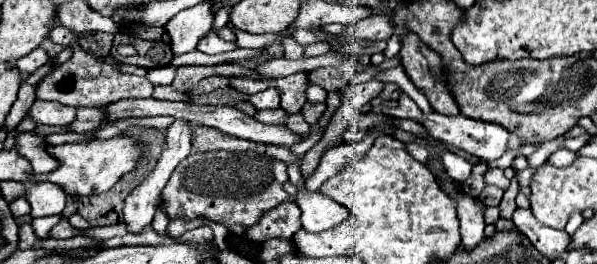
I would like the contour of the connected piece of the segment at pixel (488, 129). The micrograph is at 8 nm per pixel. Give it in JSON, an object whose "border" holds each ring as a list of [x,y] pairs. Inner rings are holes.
{"border":[[[432,113],[432,115],[424,115],[424,119],[420,121],[428,133],[434,137],[434,139],[440,139],[440,141],[446,141],[470,155],[476,155],[484,161],[494,161],[498,157],[504,155],[506,151],[506,143],[510,139],[510,131],[502,125],[496,125],[496,123],[490,123],[490,121],[478,121],[478,119],[472,119],[472,117],[466,117],[466,115],[440,115],[440,113]]]}

